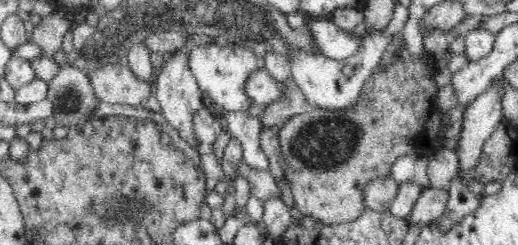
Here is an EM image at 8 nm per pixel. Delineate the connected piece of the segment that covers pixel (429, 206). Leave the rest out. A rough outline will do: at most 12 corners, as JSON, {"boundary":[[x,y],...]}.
{"boundary":[[425,188],[408,222],[427,225],[447,212],[447,191]]}

